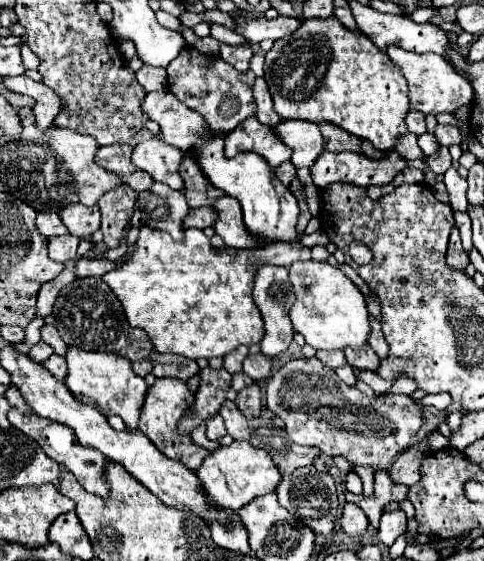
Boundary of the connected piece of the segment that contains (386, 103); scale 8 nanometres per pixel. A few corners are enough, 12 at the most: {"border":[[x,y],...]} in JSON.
{"border":[[335,16],[265,54],[283,120],[375,148],[407,132],[407,80]]}

